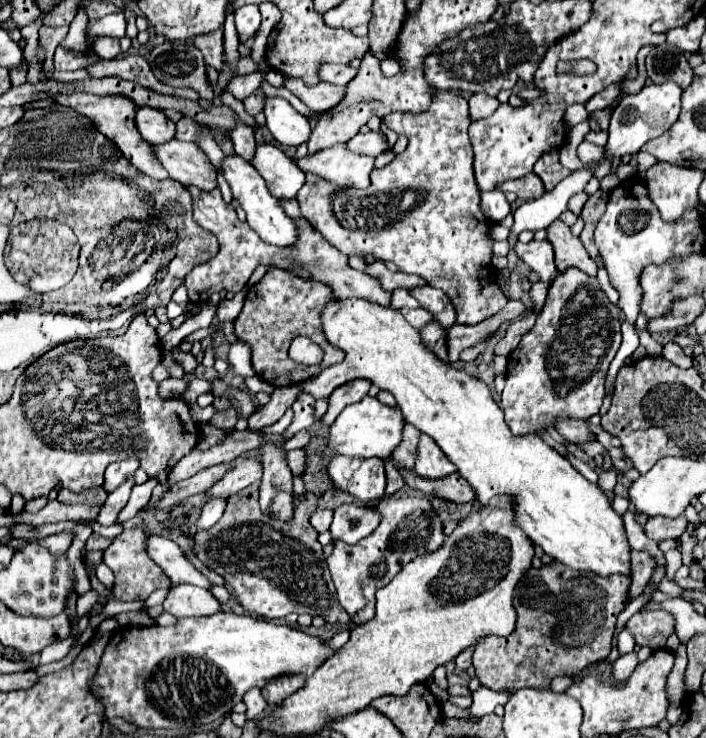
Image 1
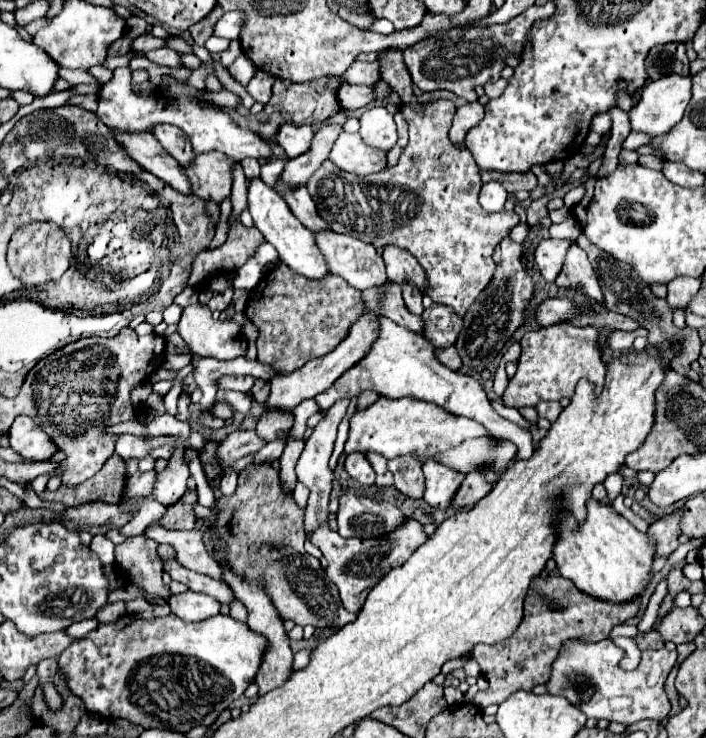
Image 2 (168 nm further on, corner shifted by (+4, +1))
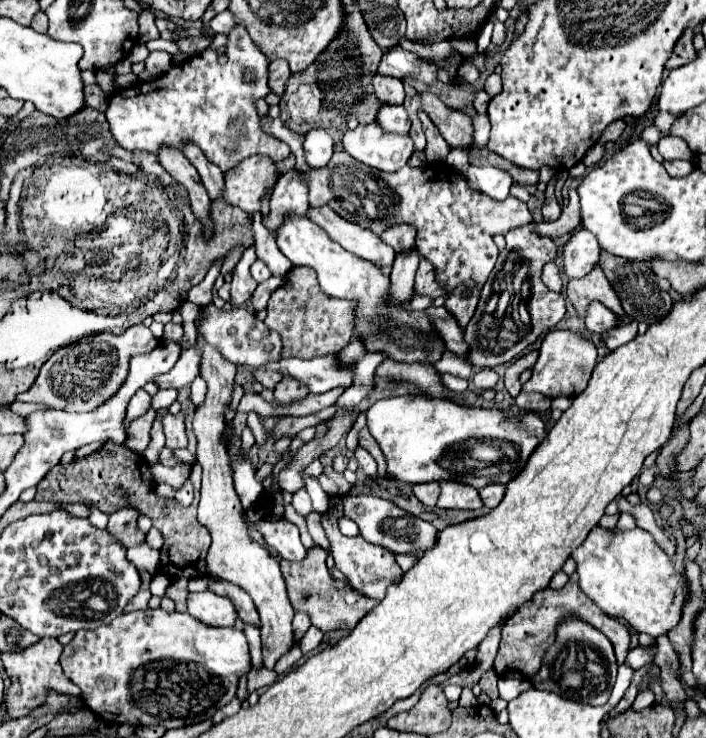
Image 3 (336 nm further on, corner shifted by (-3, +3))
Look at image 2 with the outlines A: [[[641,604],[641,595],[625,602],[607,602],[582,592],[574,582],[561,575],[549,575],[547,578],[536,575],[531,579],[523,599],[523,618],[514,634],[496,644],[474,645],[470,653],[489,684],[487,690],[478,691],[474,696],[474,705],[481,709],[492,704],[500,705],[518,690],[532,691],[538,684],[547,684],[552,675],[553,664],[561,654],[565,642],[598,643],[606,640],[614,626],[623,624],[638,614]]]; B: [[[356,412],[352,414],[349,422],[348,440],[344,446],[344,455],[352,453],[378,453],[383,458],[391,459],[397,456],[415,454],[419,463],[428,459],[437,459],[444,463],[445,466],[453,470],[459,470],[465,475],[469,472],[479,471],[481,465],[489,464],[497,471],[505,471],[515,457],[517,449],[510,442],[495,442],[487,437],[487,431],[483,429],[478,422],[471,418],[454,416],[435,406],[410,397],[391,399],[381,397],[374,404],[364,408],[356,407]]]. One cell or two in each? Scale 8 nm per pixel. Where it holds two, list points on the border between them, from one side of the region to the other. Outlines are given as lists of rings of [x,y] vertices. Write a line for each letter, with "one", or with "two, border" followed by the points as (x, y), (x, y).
A: one
B: one

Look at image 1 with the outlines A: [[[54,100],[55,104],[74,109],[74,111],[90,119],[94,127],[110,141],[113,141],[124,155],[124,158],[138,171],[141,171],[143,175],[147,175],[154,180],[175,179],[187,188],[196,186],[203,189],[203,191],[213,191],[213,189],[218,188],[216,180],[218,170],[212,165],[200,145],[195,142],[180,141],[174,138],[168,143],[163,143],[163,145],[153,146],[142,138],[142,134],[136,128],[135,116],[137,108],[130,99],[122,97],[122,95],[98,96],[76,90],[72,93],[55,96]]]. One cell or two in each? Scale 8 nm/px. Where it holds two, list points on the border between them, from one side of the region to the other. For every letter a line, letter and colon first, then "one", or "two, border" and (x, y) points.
A: two, border (153, 146), (151, 149), (154, 155), (168, 172), (169, 177)

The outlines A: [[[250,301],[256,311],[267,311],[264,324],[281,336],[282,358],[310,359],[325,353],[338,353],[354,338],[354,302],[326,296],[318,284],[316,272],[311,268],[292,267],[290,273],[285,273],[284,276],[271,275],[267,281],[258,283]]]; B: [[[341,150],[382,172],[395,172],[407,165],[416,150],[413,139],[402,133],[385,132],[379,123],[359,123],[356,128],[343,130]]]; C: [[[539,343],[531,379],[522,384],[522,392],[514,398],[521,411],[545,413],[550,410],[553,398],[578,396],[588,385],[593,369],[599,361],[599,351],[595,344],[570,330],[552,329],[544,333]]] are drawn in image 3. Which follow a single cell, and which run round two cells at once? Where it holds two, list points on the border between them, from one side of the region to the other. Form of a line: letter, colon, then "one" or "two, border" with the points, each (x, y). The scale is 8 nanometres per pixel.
A: two, border (288, 273), (287, 281), (268, 299), (266, 309)
B: one
C: two, border (522, 391), (542, 393), (551, 399)

